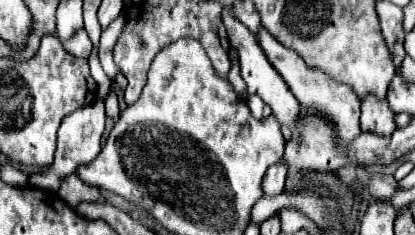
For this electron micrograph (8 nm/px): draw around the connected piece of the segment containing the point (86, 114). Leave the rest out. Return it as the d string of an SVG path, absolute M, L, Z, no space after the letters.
M96 98L92 104L68 114L58 130L58 148L56 148L56 156L54 162L36 174L30 174L28 184L40 184L44 190L58 190L62 184L62 178L66 178L68 174L74 174L74 170L84 164L84 162L92 162L100 148L102 148L102 134L106 130L106 110L104 110L104 100Z

